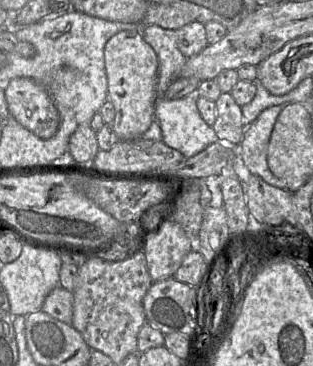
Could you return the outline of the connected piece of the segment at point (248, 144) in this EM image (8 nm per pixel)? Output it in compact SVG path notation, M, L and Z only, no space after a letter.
M285 104L264 109L254 121L245 126L239 144L239 158L251 174L257 175L268 184L288 190L287 184L276 177L267 163L267 150L277 117Z

